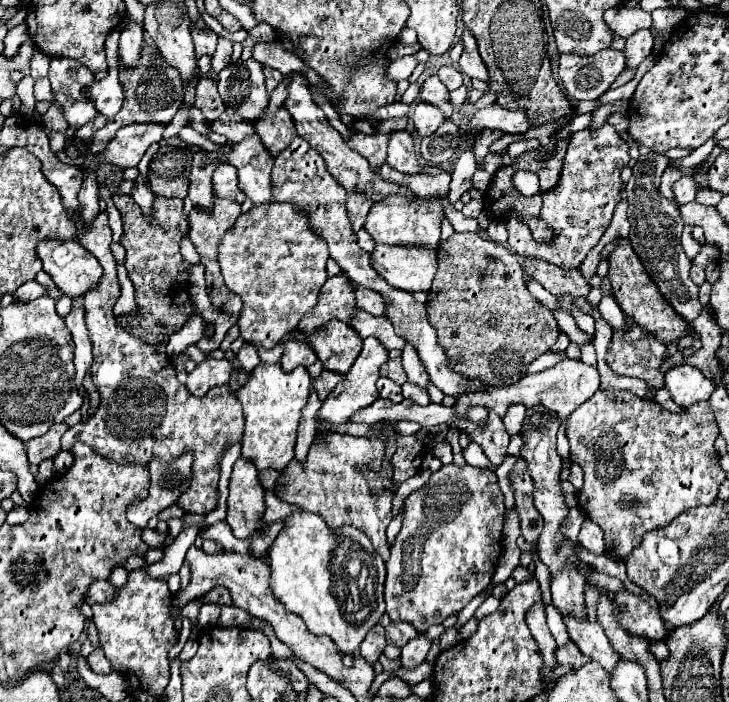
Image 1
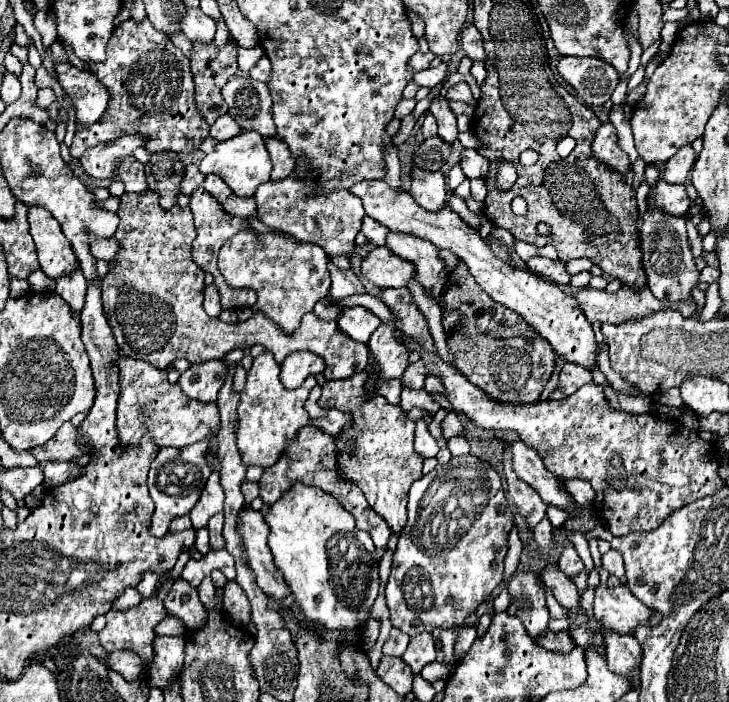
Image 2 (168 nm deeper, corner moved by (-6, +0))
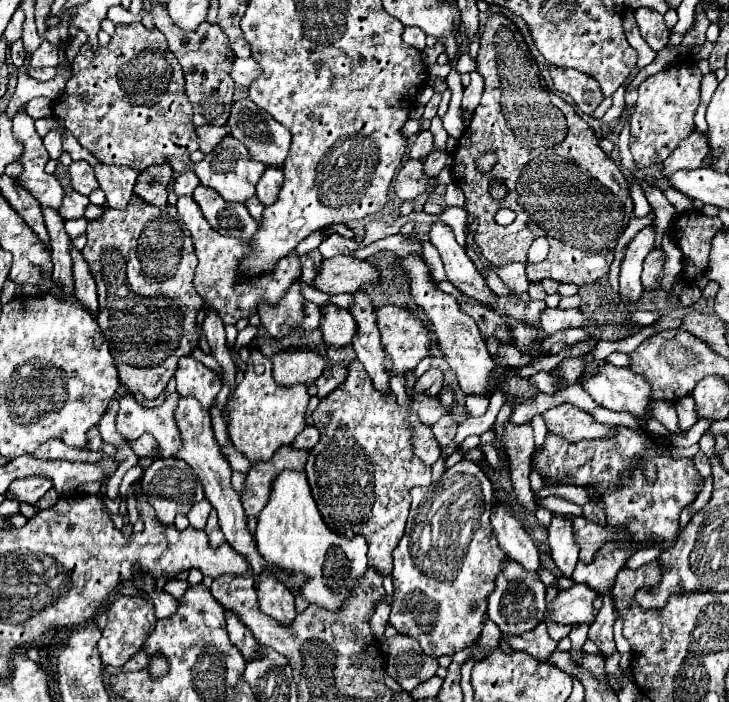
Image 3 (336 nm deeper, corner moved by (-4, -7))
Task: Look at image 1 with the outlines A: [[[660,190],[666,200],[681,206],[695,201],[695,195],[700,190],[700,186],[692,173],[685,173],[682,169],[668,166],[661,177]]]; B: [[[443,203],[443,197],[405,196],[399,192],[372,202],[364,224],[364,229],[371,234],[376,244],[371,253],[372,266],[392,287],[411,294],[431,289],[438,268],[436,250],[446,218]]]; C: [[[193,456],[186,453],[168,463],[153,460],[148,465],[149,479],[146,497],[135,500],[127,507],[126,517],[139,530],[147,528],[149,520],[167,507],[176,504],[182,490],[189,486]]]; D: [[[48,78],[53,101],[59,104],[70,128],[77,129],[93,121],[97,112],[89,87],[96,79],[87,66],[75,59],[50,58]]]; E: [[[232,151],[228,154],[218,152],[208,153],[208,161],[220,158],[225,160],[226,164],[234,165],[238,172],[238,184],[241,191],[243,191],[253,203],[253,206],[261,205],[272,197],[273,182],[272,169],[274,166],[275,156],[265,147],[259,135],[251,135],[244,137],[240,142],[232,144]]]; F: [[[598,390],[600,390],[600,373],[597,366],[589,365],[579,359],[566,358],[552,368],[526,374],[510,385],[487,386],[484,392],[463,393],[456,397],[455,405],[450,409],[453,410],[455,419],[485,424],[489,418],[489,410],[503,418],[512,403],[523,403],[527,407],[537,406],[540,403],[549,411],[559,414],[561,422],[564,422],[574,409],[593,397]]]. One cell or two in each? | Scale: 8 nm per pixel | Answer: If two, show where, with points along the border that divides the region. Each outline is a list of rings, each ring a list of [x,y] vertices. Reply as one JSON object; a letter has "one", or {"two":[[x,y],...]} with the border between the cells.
{"A":{"two":[[685,173],[672,186],[675,201]]},"B":{"two":[[376,244],[426,244],[436,249]]},"C":"one","D":"one","E":"one","F":{"two":[[488,410],[484,406],[473,407],[467,412],[468,419]]}}

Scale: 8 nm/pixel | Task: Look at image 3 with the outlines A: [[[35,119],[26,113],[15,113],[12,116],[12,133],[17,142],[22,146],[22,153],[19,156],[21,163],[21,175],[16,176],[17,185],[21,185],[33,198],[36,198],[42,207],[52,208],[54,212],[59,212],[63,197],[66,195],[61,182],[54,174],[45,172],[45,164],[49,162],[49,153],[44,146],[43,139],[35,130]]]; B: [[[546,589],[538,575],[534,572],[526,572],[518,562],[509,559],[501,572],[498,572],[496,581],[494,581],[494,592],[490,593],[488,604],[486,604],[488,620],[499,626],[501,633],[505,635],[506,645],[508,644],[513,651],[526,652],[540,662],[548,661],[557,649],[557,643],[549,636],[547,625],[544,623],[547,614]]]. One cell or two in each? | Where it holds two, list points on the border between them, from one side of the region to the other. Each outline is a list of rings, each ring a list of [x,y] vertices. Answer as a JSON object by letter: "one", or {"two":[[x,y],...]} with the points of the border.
{"A":"one","B":{"two":[[543,622],[541,621],[535,627],[518,635],[507,634],[505,636]]}}

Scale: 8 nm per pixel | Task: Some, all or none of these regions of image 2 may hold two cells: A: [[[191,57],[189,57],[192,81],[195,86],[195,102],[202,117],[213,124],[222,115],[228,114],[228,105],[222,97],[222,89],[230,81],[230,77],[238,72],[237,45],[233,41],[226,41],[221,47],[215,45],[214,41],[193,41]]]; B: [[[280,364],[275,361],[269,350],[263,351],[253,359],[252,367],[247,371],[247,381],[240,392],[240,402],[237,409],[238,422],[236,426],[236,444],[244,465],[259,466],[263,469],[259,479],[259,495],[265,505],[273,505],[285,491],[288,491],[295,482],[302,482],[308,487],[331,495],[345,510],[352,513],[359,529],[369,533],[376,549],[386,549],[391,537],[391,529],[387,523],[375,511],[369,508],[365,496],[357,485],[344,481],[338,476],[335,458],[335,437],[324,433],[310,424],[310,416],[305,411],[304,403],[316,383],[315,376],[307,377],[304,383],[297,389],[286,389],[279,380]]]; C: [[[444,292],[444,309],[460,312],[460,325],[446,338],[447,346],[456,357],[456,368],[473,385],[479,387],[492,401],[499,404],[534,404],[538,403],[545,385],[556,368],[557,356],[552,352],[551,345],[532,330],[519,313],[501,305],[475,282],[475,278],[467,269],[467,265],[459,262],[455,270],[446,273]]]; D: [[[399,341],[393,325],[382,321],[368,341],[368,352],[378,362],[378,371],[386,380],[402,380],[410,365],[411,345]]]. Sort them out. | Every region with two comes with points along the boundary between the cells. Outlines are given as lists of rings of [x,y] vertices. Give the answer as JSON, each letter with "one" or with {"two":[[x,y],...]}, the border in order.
{"A":"one","B":{"two":[[309,424],[304,425],[283,447],[277,460],[263,470]]},"C":"one","D":"one"}

